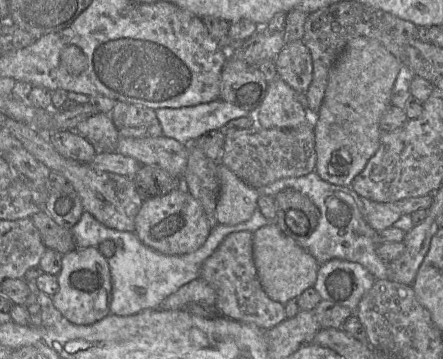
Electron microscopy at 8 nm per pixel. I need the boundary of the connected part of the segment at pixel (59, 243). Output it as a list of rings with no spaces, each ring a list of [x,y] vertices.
[[[41,211],[31,216],[31,221],[39,230],[43,244],[62,254],[76,249],[71,230],[59,226],[46,212]]]

